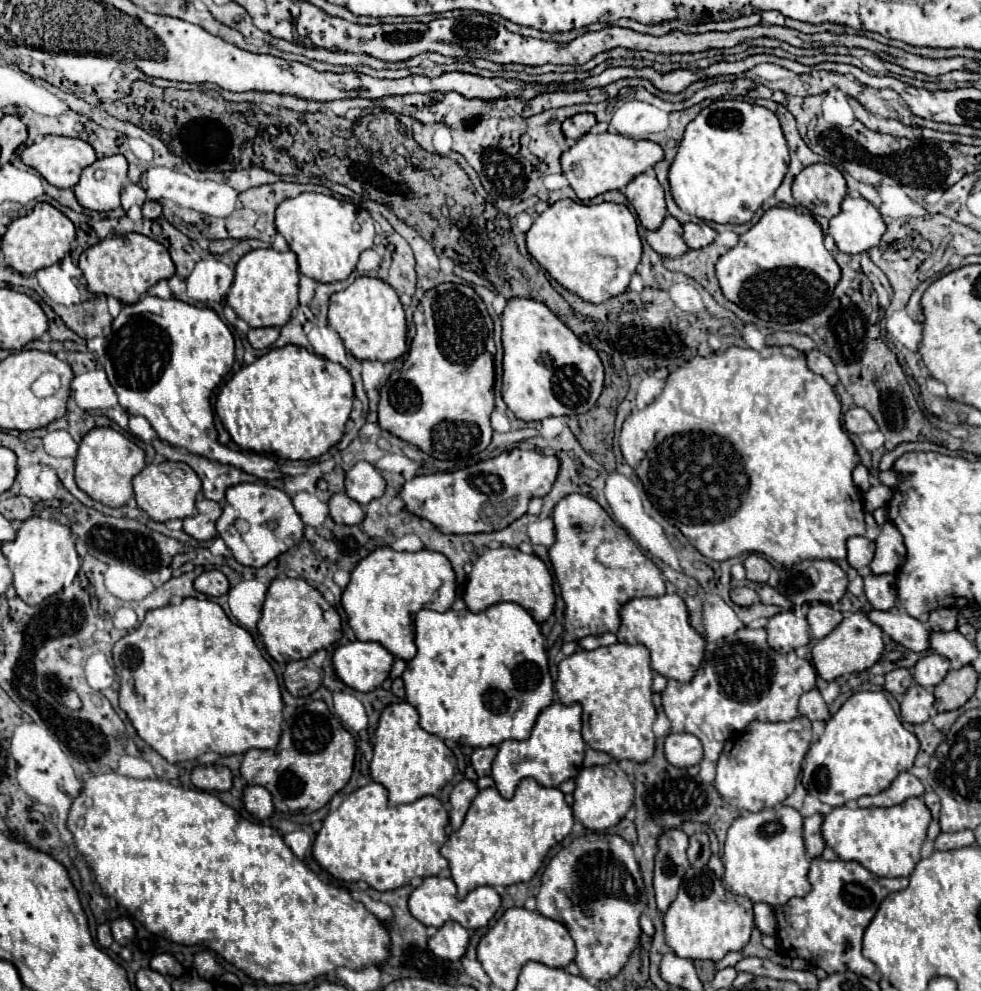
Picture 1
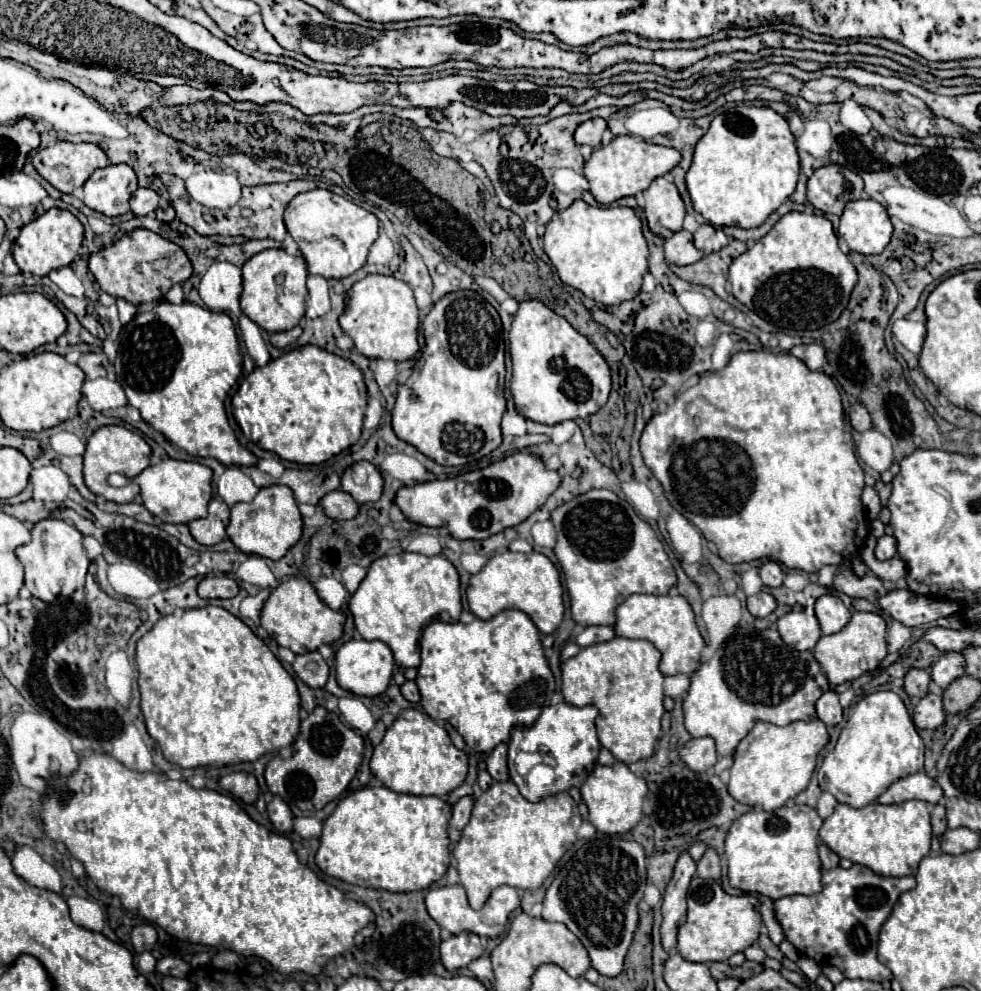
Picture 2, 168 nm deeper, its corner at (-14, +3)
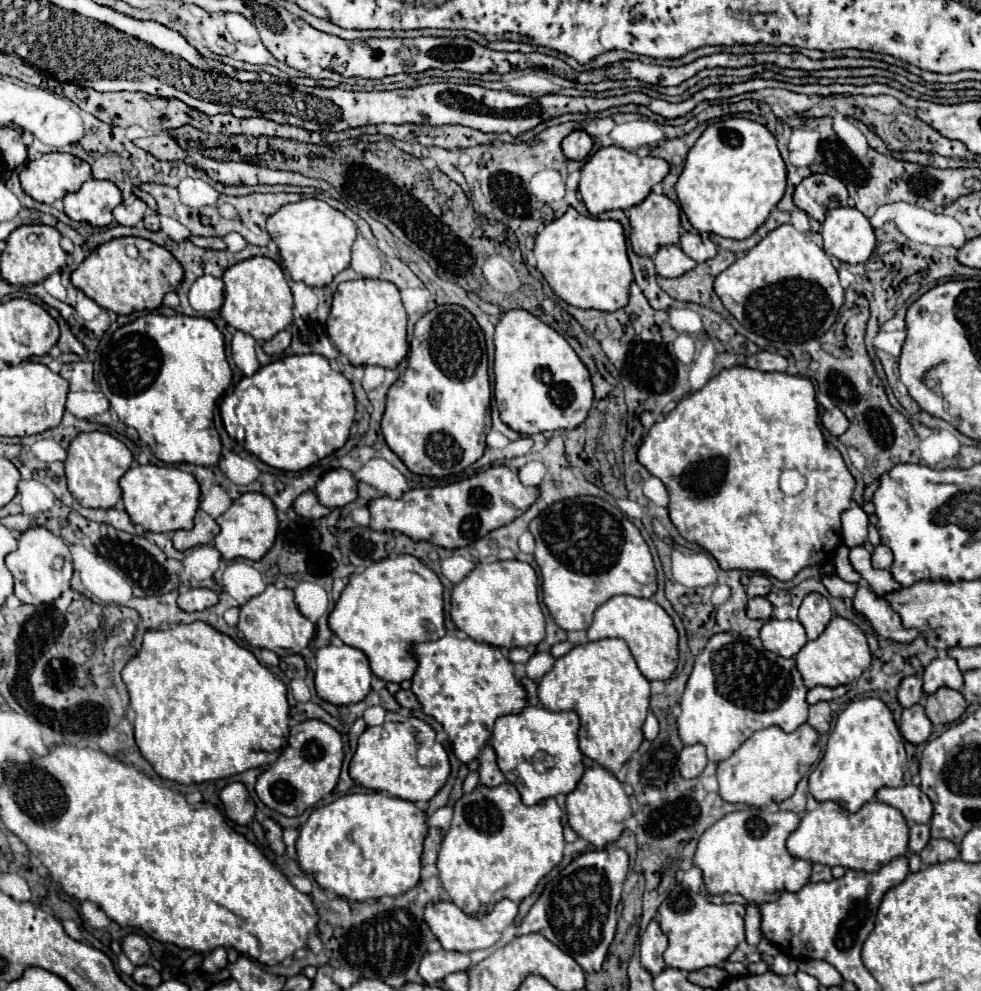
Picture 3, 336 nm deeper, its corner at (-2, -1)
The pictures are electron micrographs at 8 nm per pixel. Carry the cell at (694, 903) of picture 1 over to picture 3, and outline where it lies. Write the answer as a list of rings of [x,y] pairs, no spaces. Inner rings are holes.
[[[674,888],[658,908],[660,928],[668,936],[668,950],[664,962],[670,968],[684,972],[706,966],[720,966],[744,940],[744,906],[742,904],[712,904],[698,892],[688,888]]]

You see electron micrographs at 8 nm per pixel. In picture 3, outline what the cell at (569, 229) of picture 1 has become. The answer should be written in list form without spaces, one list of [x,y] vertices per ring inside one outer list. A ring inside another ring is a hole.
[[[572,206],[564,216],[548,222],[536,236],[536,268],[542,272],[552,292],[576,308],[614,312],[628,304],[628,288],[634,280],[626,254],[626,236],[618,220],[598,220],[580,216]]]

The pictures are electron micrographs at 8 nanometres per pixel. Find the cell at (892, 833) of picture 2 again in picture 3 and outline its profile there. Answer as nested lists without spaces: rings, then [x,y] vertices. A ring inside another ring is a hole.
[[[878,800],[866,802],[856,814],[850,814],[836,802],[820,802],[816,810],[802,816],[800,826],[790,834],[786,846],[792,856],[808,862],[844,866],[862,872],[878,872],[884,864],[906,856],[908,832],[910,830],[902,812]]]

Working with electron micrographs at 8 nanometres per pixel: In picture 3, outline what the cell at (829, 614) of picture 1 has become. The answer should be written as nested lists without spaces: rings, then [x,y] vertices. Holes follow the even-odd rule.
[[[808,594],[798,610],[798,620],[802,622],[808,640],[816,640],[832,618],[830,602],[822,594]]]

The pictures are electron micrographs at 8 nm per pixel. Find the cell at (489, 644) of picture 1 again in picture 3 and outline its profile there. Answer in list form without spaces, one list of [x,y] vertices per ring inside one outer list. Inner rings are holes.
[[[442,636],[438,640],[412,644],[410,652],[418,662],[412,676],[412,692],[422,712],[442,724],[452,752],[460,762],[468,764],[480,754],[500,716],[520,714],[528,706],[526,690],[514,676],[514,662],[492,644]]]

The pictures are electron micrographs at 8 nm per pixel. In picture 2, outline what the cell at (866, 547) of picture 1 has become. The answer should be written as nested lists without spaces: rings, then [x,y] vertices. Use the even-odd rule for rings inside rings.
[[[886,534],[876,544],[876,558],[878,560],[890,560],[894,556],[896,556],[896,538]]]

